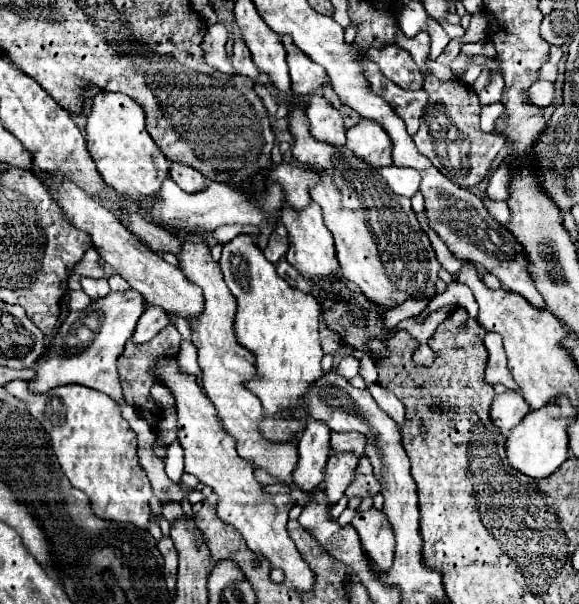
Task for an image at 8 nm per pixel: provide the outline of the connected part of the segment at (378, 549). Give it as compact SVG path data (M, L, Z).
M371 506L369 510L355 516L351 524L361 538L363 550L373 560L373 566L379 572L387 572L393 564L395 550L395 534L387 516L379 508Z

